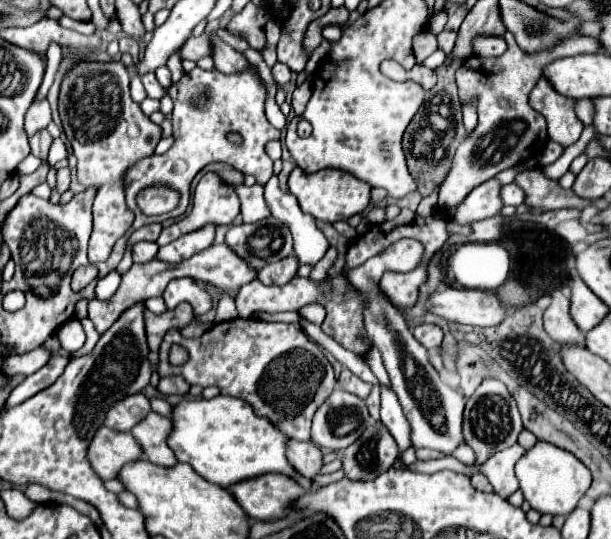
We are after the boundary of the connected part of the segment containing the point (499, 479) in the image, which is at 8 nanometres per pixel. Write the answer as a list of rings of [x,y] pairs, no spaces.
[[[517,443],[517,445],[511,445],[509,449],[495,453],[493,457],[489,457],[489,461],[485,461],[485,465],[481,465],[481,471],[491,481],[499,497],[509,499],[519,489],[513,467],[523,455],[525,455],[525,449]]]

